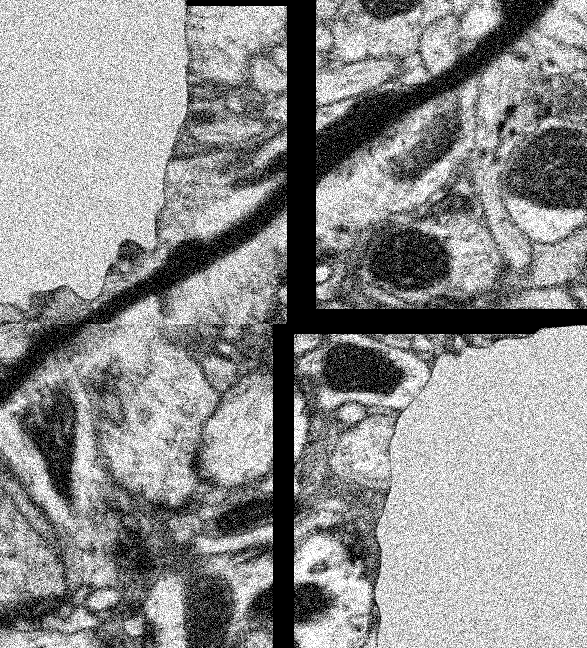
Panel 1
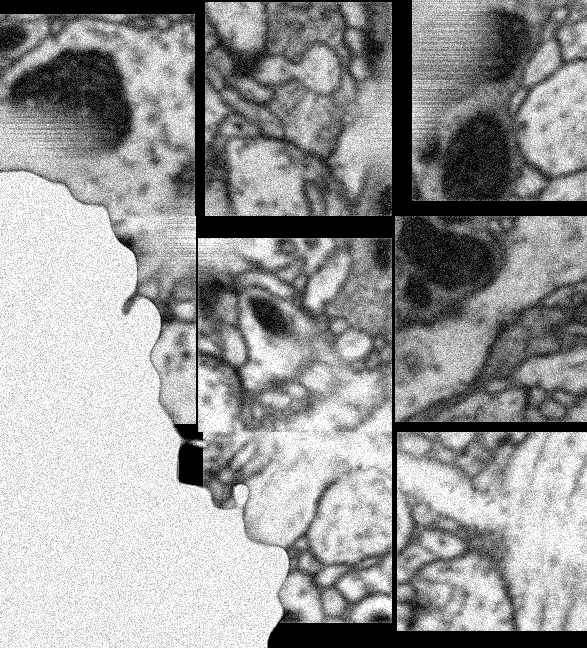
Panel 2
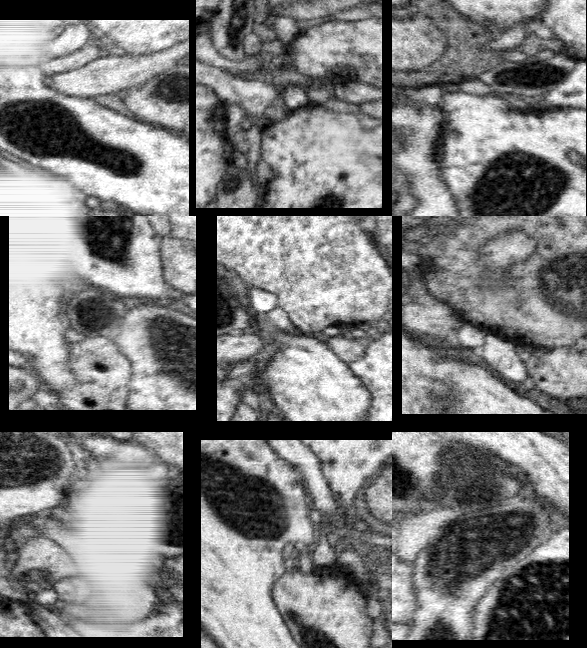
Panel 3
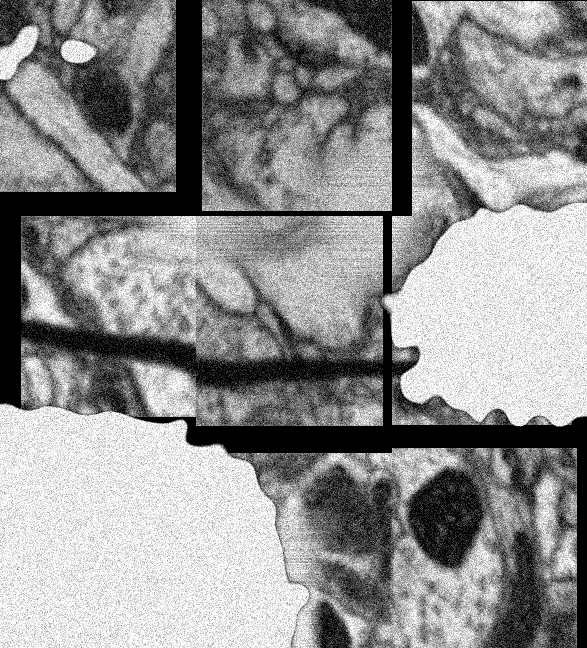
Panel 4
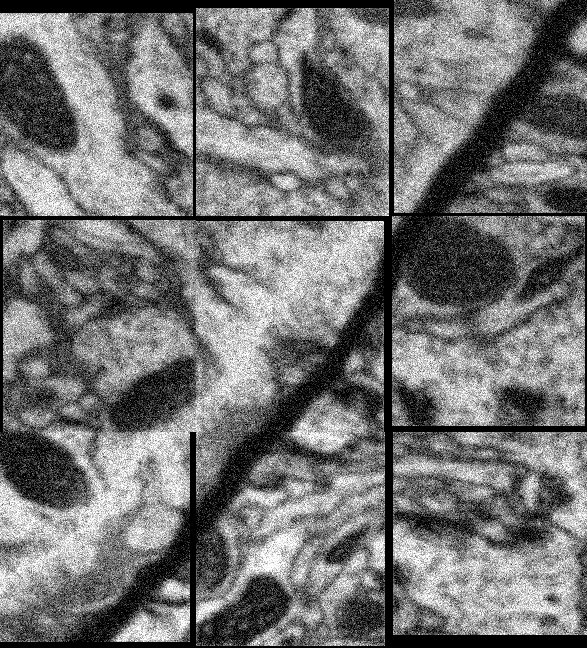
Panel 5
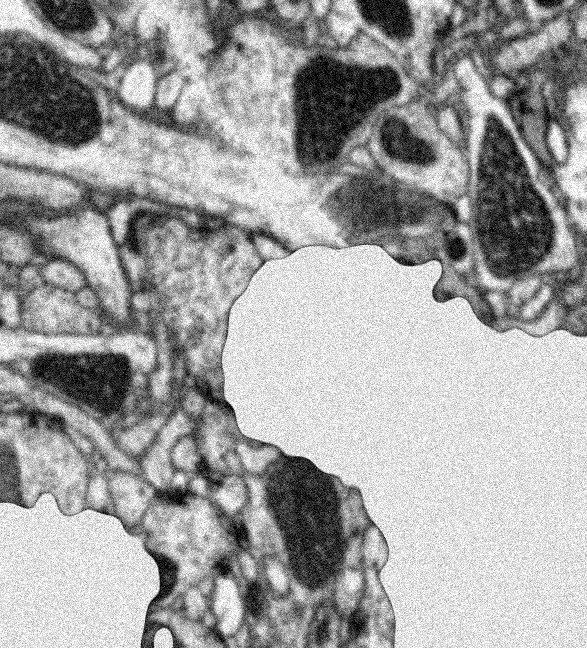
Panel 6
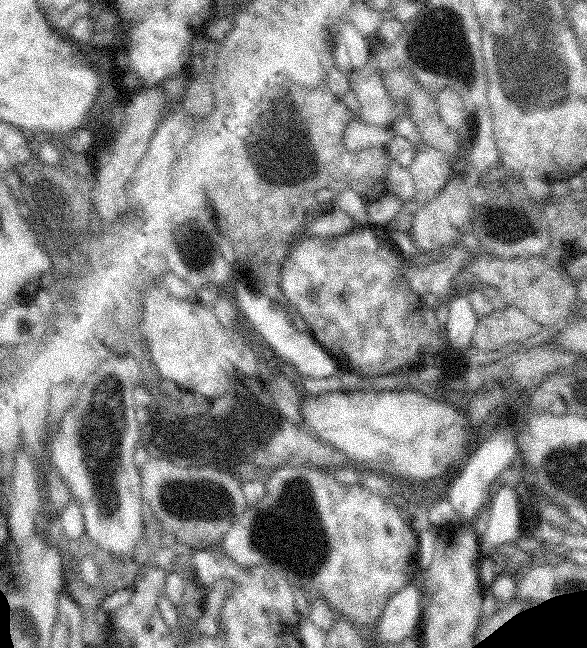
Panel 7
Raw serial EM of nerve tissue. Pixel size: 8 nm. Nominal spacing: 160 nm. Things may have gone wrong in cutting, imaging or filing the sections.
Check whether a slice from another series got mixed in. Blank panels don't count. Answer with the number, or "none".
2

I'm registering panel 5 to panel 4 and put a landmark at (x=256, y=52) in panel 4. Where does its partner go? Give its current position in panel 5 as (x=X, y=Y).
(x=70, y=396)

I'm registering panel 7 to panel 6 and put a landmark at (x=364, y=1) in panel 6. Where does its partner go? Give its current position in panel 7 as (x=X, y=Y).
(x=270, y=627)

